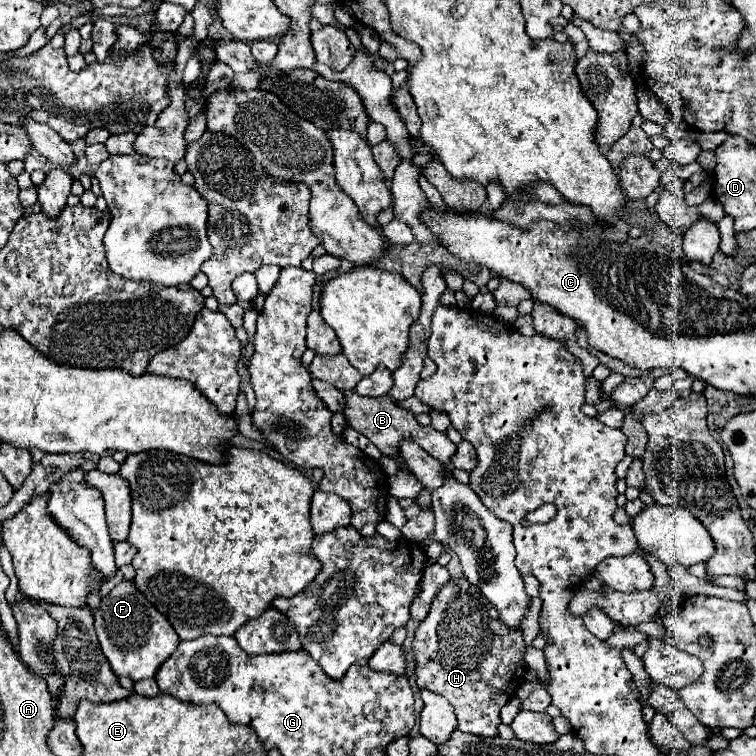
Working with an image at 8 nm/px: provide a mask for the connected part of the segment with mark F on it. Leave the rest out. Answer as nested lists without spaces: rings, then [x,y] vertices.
[[[132,580],[120,582],[106,596],[102,596],[100,606],[94,610],[94,628],[114,674],[128,676],[134,682],[154,678],[160,664],[180,644],[172,624],[152,606],[152,602],[134,586]]]

